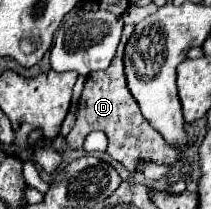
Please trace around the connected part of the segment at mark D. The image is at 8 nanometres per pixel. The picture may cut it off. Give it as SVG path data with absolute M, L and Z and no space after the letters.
M126 26L124 28L118 52L116 52L110 68L102 70L102 72L92 72L88 76L88 82L84 86L84 92L82 92L82 98L80 98L80 106L78 106L78 118L76 118L74 128L66 136L66 144L70 148L82 148L82 142L84 142L88 132L102 130L108 136L106 152L116 162L120 162L128 172L138 172L140 170L138 168L140 162L154 162L154 164L172 166L172 164L176 164L180 160L180 152L176 148L170 148L170 144L166 144L162 140L162 134L156 132L148 124L148 120L142 116L136 100L130 96L130 92L126 88L122 54L124 54L124 44L128 42L132 30L134 30L134 26Z

